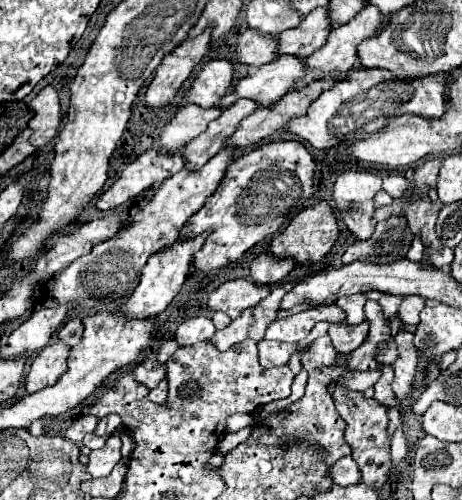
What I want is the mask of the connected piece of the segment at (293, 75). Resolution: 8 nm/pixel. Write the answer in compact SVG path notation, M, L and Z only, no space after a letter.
M281 55L275 61L259 67L251 75L239 79L235 89L221 99L217 107L227 109L237 99L253 99L259 107L273 107L285 93L293 89L297 77L305 73L305 63L293 55Z

